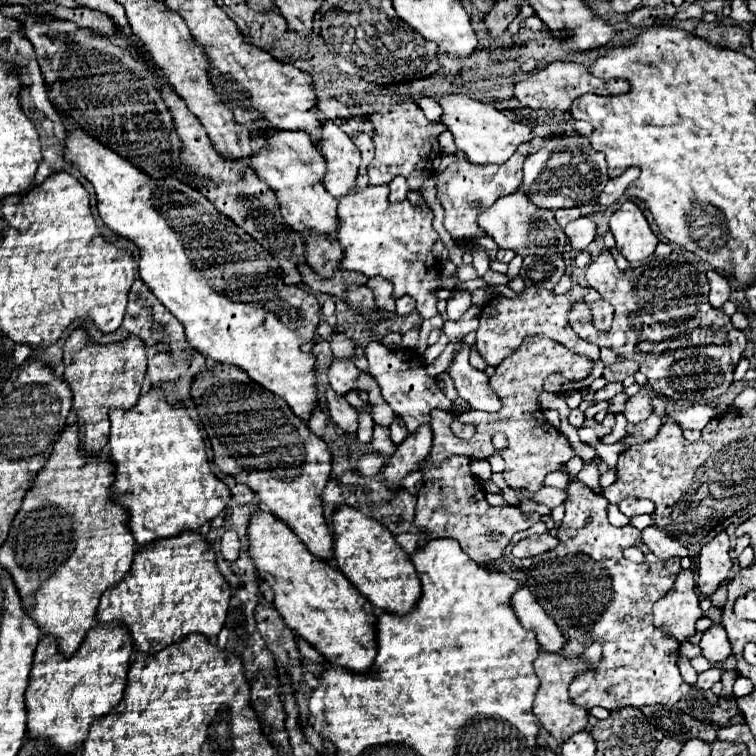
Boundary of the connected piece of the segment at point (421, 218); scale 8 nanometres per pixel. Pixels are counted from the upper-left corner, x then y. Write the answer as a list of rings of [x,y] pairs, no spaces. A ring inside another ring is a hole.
[[[384,184],[368,186],[340,198],[336,234],[344,248],[340,268],[362,272],[364,276],[382,276],[394,284],[394,296],[408,294],[418,302],[422,318],[438,314],[434,292],[440,288],[436,280],[440,270],[432,256],[432,244],[438,240],[438,234],[432,228],[432,210],[426,204],[412,206],[408,200],[392,204]]]

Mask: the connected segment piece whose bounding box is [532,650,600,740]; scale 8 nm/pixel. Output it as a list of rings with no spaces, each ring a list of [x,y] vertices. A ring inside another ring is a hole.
[[[540,650],[538,658],[534,660],[534,670],[540,678],[540,688],[536,692],[536,698],[534,698],[534,714],[538,718],[538,722],[556,738],[556,740],[568,740],[568,736],[572,736],[574,732],[578,730],[584,730],[586,728],[586,722],[588,722],[589,712],[586,712],[584,708],[578,708],[576,704],[570,702],[570,696],[568,696],[568,686],[572,684],[572,680],[582,674],[582,672],[588,672],[592,668],[596,668],[596,664],[600,662],[600,652],[594,660],[588,660],[584,656],[576,656],[576,658],[566,658],[558,652],[546,652],[546,650]]]

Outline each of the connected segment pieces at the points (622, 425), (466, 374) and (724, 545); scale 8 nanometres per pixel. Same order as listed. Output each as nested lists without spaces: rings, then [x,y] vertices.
[[[622,413],[615,415],[616,424],[612,431],[606,435],[599,436],[605,444],[613,444],[614,442],[623,439],[626,436],[626,426],[628,424],[626,418]]]
[[[464,340],[452,342],[452,344],[454,344],[454,358],[452,358],[452,364],[448,366],[448,374],[454,380],[458,396],[464,398],[470,404],[470,408],[474,408],[474,410],[498,412],[500,400],[498,400],[498,396],[494,396],[494,392],[488,384],[488,376],[476,368],[472,368],[468,362],[470,346],[464,344]]]
[[[726,532],[716,534],[708,544],[702,544],[698,556],[698,588],[710,596],[724,580],[728,580],[732,558],[730,538]]]

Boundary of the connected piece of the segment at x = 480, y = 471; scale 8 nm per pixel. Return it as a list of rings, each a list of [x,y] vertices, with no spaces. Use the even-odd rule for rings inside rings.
[[[472,459],[470,463],[472,473],[482,480],[489,480],[492,470],[486,459]]]

